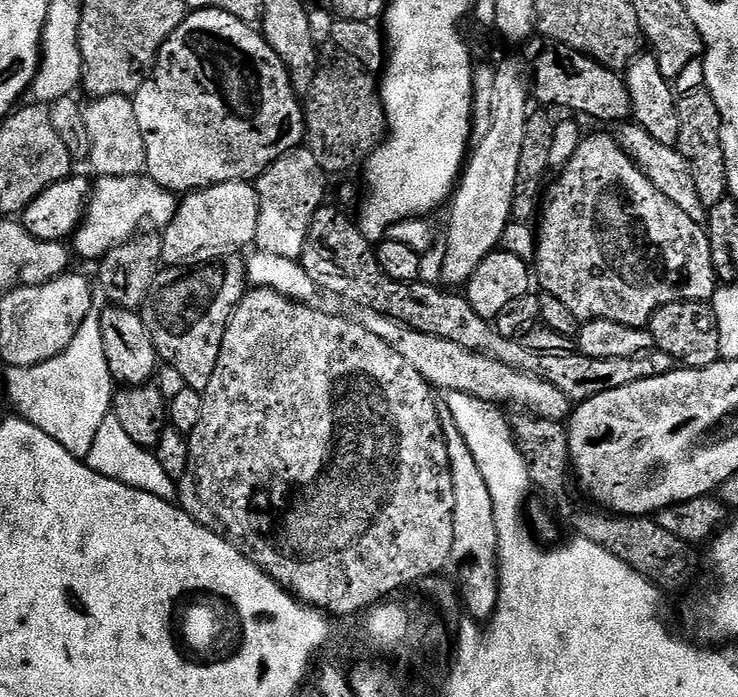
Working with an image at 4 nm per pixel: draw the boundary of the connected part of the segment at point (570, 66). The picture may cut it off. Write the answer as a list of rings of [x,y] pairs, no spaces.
[[[562,42],[545,43],[545,48],[540,48],[532,56],[532,68],[530,64],[531,99],[540,106],[552,108],[569,108],[577,117],[589,116],[592,120],[601,120],[604,124],[619,125],[632,116],[632,99],[628,89],[627,79],[619,71],[607,68],[596,60],[576,52],[570,46]]]

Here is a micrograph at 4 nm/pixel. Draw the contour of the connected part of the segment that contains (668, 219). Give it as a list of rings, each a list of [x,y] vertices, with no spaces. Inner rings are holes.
[[[585,135],[578,148],[574,151],[564,168],[559,169],[556,181],[549,183],[546,195],[542,200],[542,207],[538,212],[539,226],[535,229],[536,256],[534,259],[534,276],[540,279],[543,291],[547,295],[559,298],[582,322],[589,320],[605,320],[606,322],[622,322],[622,326],[634,326],[643,328],[658,309],[667,304],[673,304],[679,300],[703,300],[711,301],[718,287],[716,267],[710,254],[710,242],[707,231],[701,225],[696,224],[689,215],[666,198],[665,194],[659,192],[652,185],[650,178],[643,172],[638,164],[624,151],[619,139],[612,136],[590,136]]]

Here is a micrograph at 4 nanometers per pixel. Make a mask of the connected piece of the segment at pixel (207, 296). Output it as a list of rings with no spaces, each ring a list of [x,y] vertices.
[[[224,254],[209,260],[212,260],[209,264],[196,262],[191,266],[165,267],[156,275],[152,289],[148,291],[148,299],[142,305],[145,328],[159,359],[170,364],[187,387],[201,394],[206,386],[210,386],[210,378],[214,378],[224,331],[248,284],[243,255]]]

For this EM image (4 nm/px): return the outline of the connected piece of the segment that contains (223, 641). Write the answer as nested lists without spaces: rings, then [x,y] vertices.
[[[184,588],[184,592],[176,592],[176,596],[172,596],[172,604],[168,604],[168,644],[172,644],[180,664],[189,664],[191,668],[217,668],[219,664],[232,664],[232,660],[244,652],[244,640],[248,640],[248,628],[244,628],[244,616],[240,616],[240,608],[236,608],[236,600],[232,600],[232,596],[216,592],[216,588]]]

